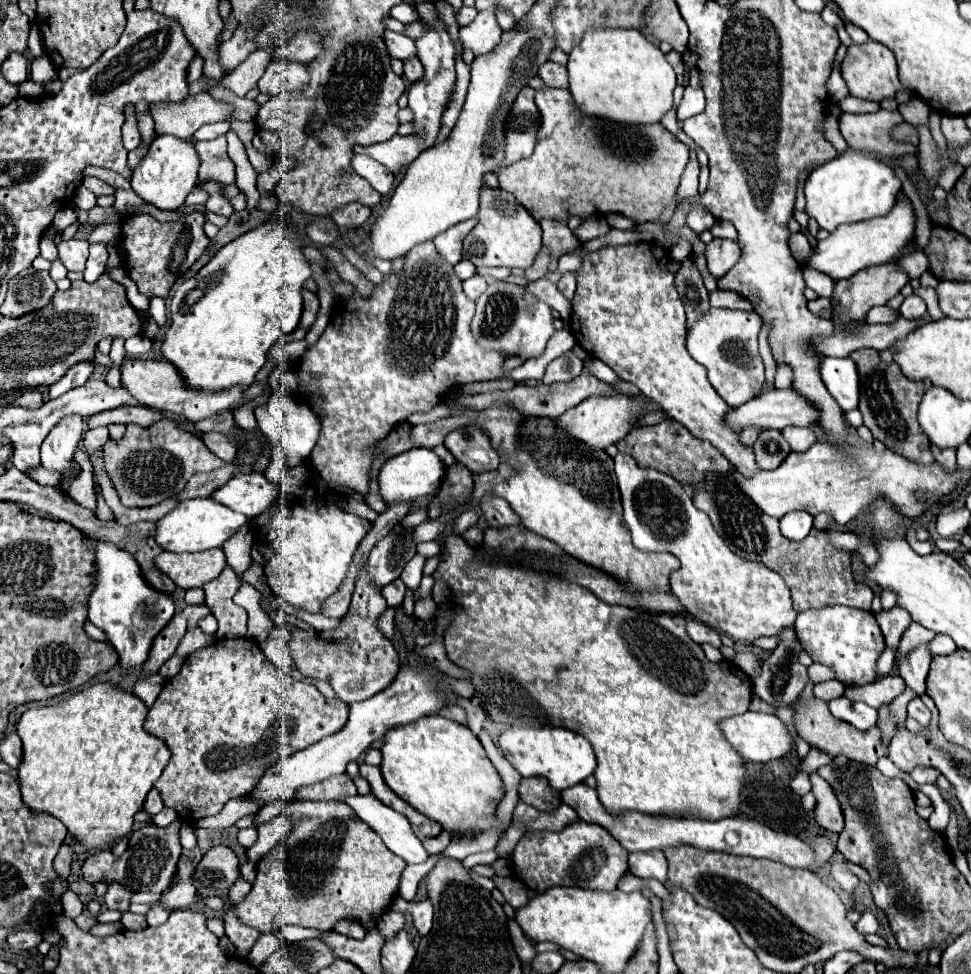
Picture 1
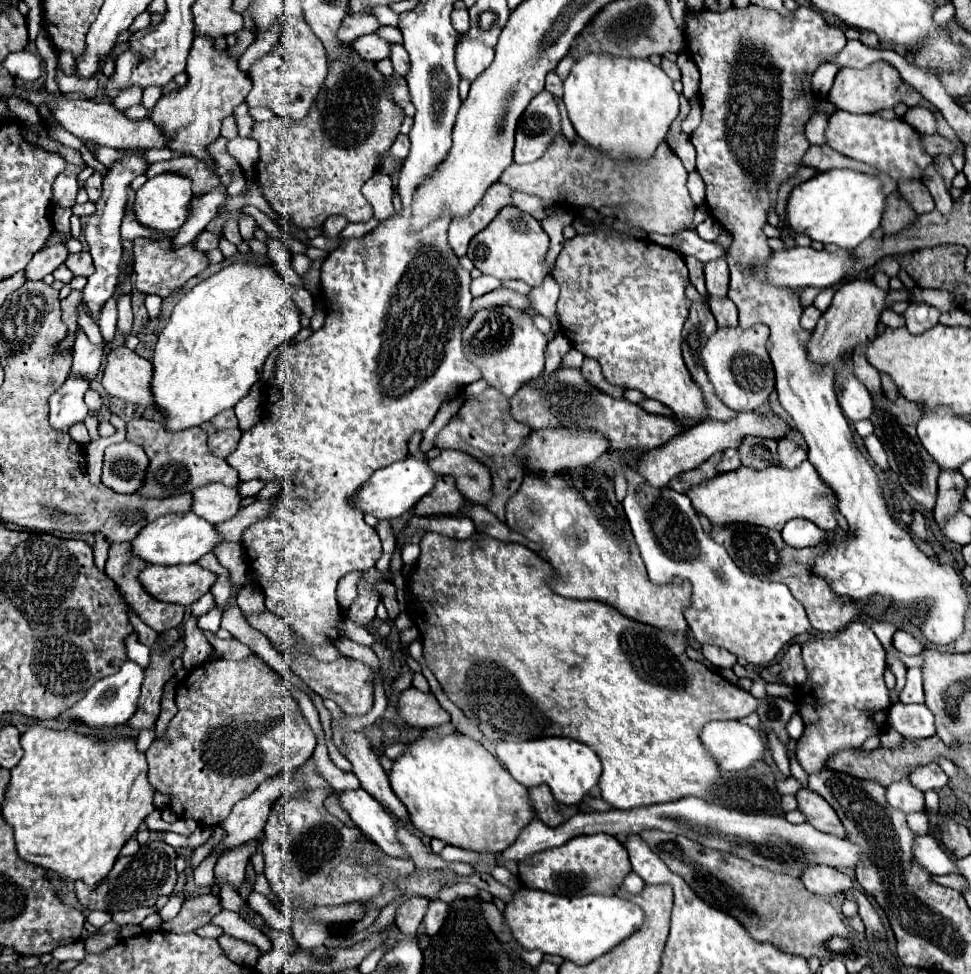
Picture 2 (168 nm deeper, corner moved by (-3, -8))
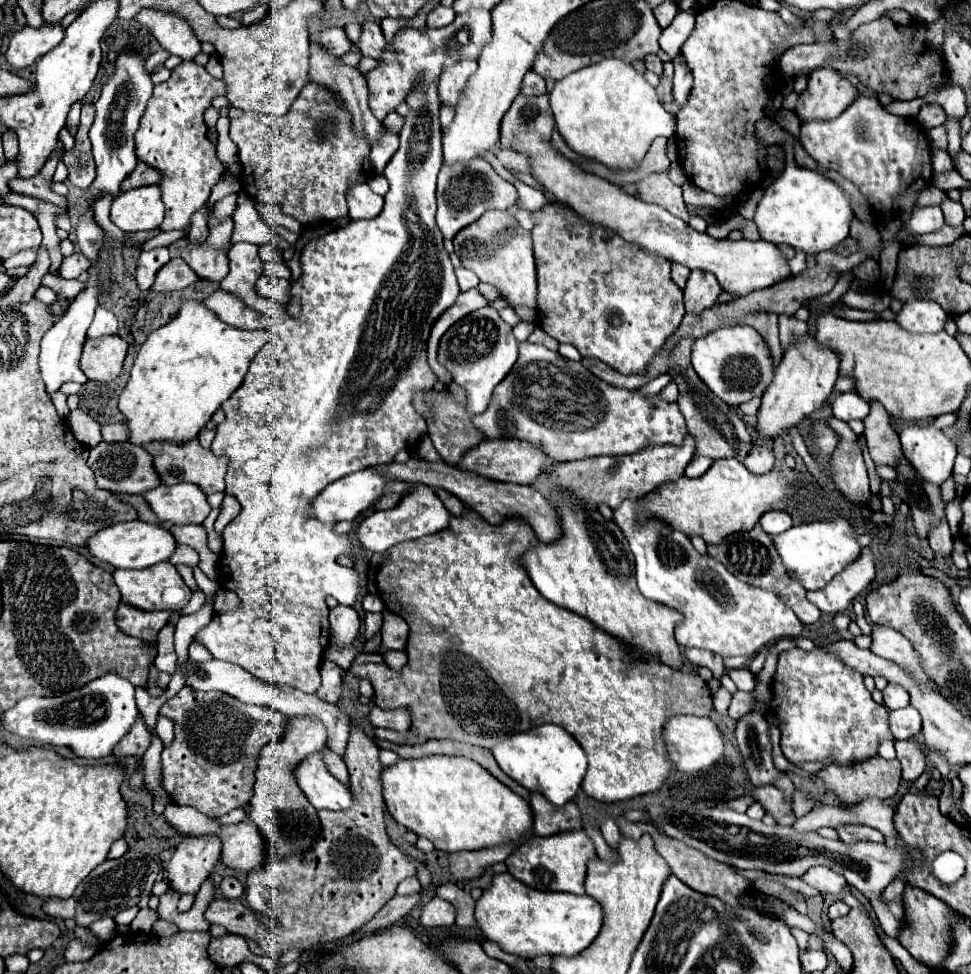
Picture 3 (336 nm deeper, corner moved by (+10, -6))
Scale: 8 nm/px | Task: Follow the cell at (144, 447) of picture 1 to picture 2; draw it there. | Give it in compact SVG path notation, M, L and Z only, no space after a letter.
M135 418L127 424L127 440L141 444L149 456L147 480L145 480L145 486L137 494L153 496L153 498L167 498L175 494L193 492L195 488L209 484L209 482L221 482L225 486L239 484L239 476L235 468L231 468L223 458L209 452L207 432L203 432L201 428L167 432L161 426L161 422L153 422L147 418Z

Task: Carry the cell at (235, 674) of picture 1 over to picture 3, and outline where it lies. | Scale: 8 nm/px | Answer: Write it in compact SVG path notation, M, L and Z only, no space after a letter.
M184 686L174 698L170 698L166 704L162 704L160 712L174 720L176 724L176 736L170 746L162 750L162 788L170 794L174 804L186 804L194 806L202 814L214 818L222 816L234 808L246 806L250 802L252 786L254 786L254 774L258 770L258 760L270 742L278 740L286 732L286 716L278 714L276 710L270 710L268 706L254 706L244 704L230 694L224 692L196 692L190 686Z

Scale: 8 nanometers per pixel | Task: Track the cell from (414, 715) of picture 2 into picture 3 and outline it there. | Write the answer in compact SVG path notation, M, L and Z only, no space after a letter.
M372 708L370 712L370 722L374 726L406 732L412 726L412 712L408 708L398 708L398 710L382 710L382 708Z

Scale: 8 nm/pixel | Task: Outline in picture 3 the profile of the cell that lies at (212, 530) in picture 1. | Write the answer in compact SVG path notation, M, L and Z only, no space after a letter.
M144 520L120 522L114 526L108 526L106 530L94 534L94 538L88 538L88 542L86 542L88 550L96 558L108 562L114 568L148 568L158 562L166 562L174 554L176 544L178 542L176 542L174 534L166 526L144 522Z

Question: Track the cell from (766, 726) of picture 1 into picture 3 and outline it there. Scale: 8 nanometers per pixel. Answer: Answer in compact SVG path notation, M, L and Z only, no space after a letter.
M674 716L674 718L670 718L670 724L666 724L664 738L666 738L670 760L682 772L706 770L708 766L716 764L722 758L722 754L724 754L724 738L722 738L722 732L716 726L716 722L712 722L710 718Z

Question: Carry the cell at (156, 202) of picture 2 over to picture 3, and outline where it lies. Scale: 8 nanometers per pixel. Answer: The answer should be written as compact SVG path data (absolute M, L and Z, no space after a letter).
M150 184L122 192L112 202L110 218L124 232L158 228L164 218L160 186Z

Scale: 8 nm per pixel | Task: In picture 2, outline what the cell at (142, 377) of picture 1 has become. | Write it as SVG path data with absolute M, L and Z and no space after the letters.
M127 346L111 348L107 354L107 364L103 370L103 388L109 396L139 404L153 406L149 382L153 376L153 366L149 360L137 356Z

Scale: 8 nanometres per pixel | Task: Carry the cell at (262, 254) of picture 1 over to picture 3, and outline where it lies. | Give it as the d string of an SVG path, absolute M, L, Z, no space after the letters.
M184 300L176 316L162 328L148 334L146 342L140 346L140 352L130 370L130 380L120 394L118 408L126 416L132 444L144 444L150 440L168 440L168 442L188 442L198 436L200 428L210 420L210 416L220 408L224 400L238 390L250 360L254 354L272 340L268 330L240 330L222 322L210 308L200 300Z

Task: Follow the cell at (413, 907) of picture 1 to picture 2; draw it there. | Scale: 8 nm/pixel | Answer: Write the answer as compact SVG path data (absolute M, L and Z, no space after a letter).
M433 900L429 904L429 910L423 918L425 926L427 926L427 934L429 936L435 936L439 932L439 928L445 924L445 918L447 918L447 912L449 912L449 904L447 902L441 902L441 900Z

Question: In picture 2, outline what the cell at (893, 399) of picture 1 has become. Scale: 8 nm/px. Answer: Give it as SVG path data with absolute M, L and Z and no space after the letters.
M883 394L879 398L873 398L875 402L875 412L871 416L871 422L875 424L875 436L881 440L887 456L889 456L889 466L891 470L899 476L899 482L903 490L923 506L923 510L933 512L935 500L937 500L937 478L941 468L931 460L931 456L925 452L921 446L915 426L921 420L921 408L913 402L907 404L903 396L899 396L895 402L889 402Z

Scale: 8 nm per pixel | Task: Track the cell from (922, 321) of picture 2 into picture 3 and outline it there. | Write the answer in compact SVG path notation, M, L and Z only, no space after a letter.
M912 300L896 314L896 322L908 332L938 332L944 328L948 314L936 302Z

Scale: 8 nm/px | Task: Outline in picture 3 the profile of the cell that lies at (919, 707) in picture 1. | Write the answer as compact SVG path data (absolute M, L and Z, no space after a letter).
M906 706L906 708L890 712L890 732L894 740L914 738L920 730L922 730L922 718L916 708Z

